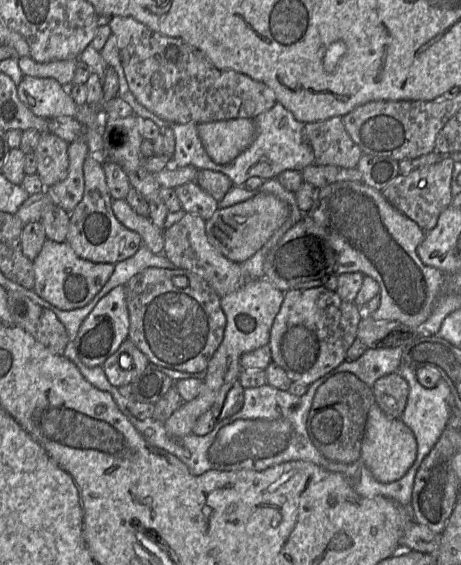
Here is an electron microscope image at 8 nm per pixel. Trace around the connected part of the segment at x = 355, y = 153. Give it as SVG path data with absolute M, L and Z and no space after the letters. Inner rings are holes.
M340 116L306 123L302 135L314 153L314 164L320 166L355 168L363 154L346 131Z

